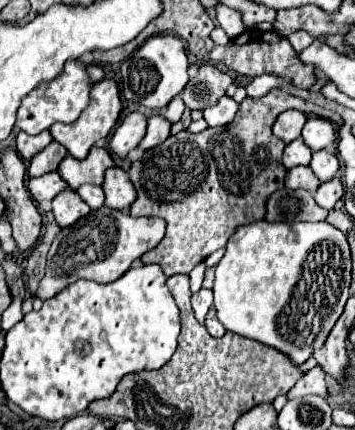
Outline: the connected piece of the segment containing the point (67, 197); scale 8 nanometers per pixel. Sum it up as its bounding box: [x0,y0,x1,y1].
[52,189,90,227]

